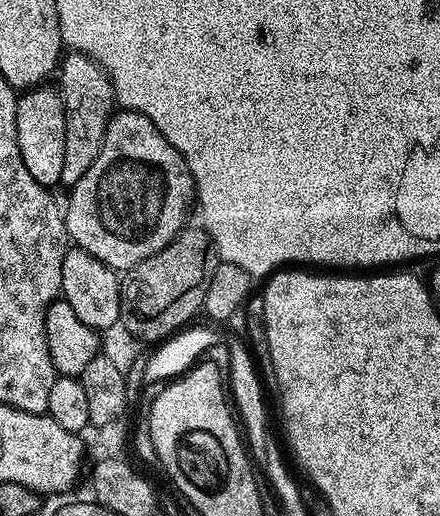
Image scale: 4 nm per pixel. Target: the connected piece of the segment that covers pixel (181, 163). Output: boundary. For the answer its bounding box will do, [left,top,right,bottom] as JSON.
[64,109,196,272]

